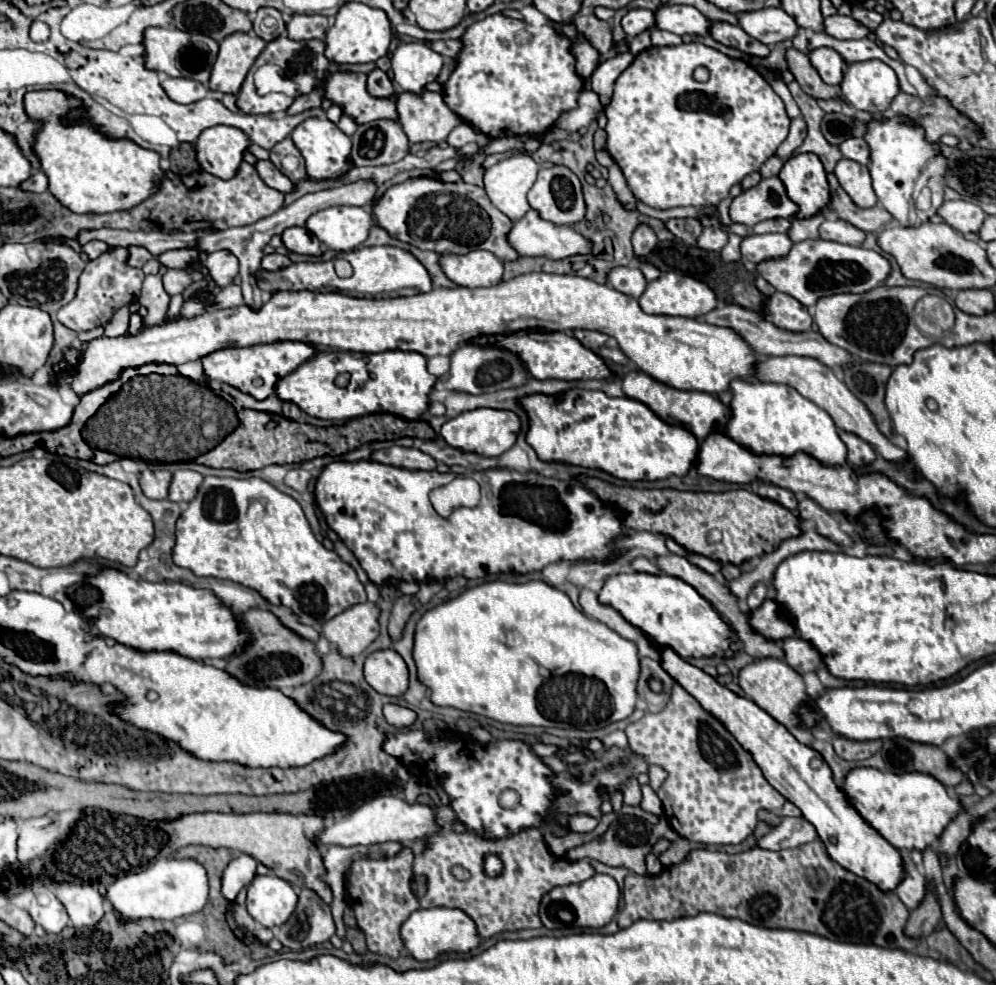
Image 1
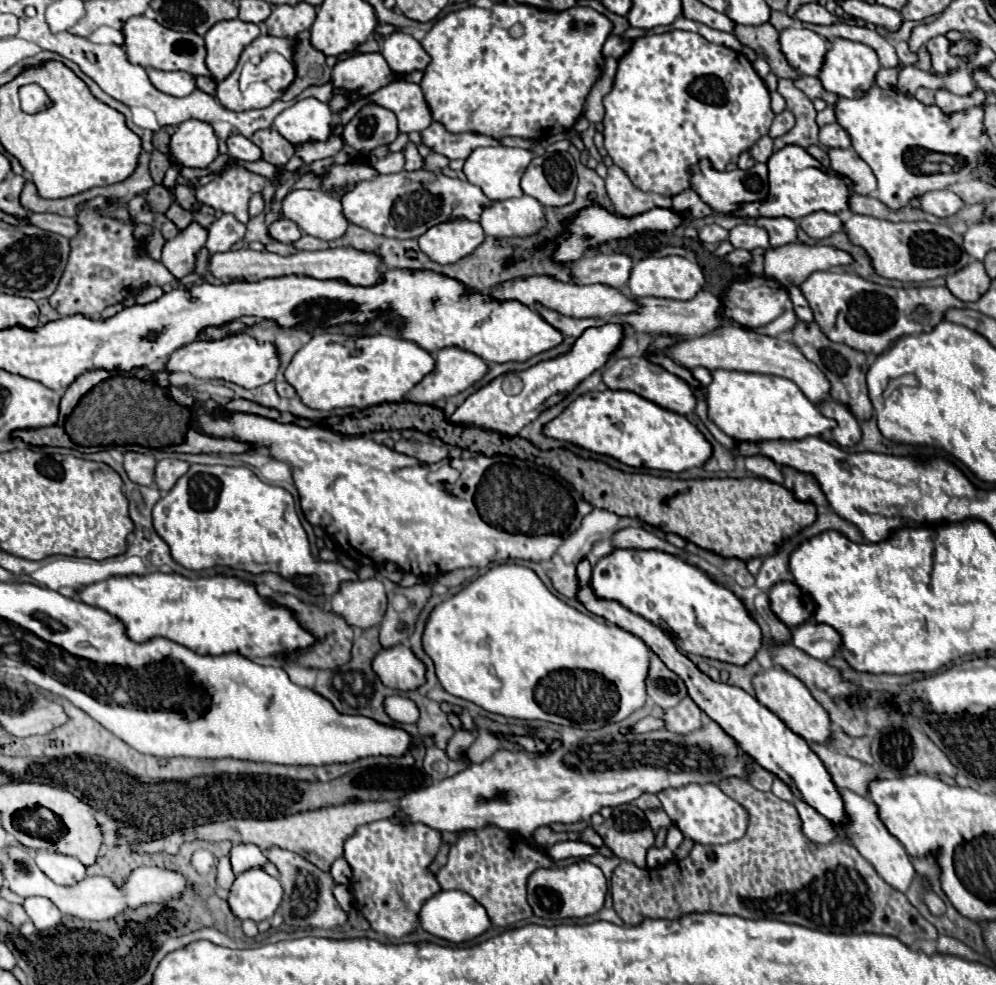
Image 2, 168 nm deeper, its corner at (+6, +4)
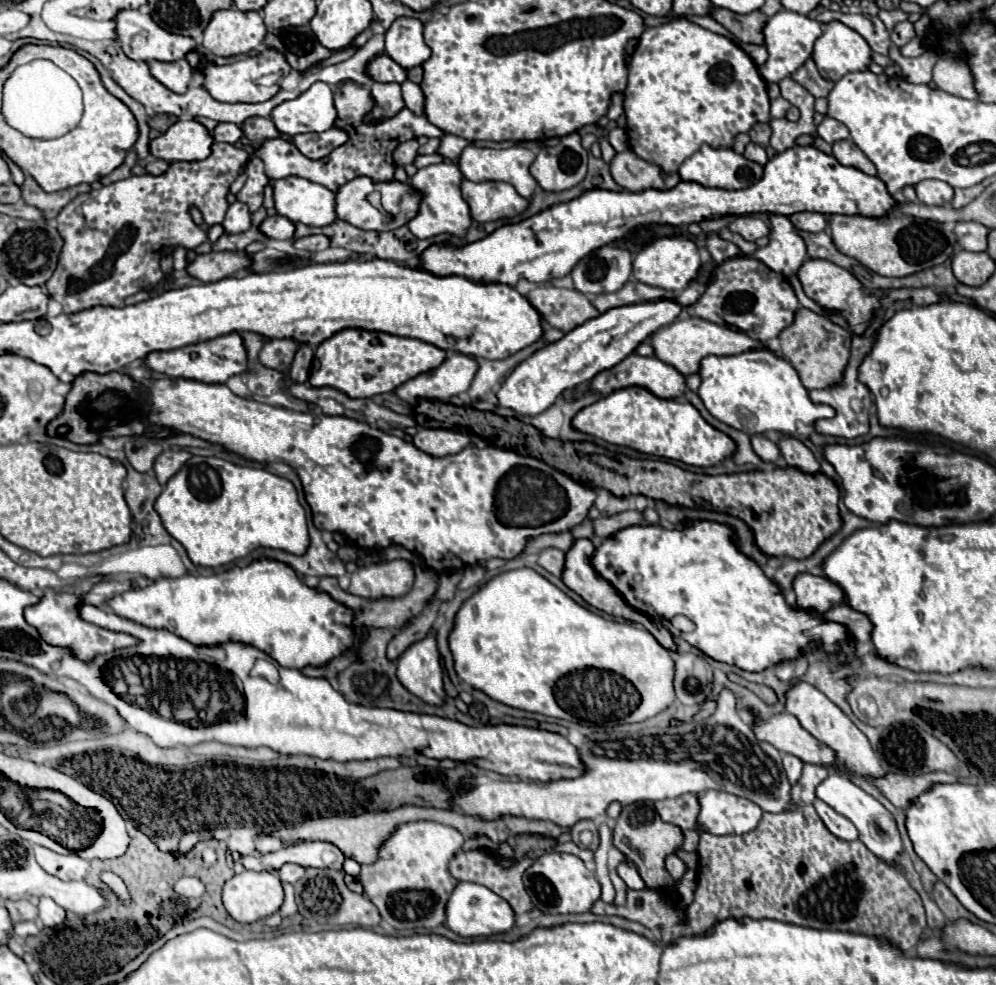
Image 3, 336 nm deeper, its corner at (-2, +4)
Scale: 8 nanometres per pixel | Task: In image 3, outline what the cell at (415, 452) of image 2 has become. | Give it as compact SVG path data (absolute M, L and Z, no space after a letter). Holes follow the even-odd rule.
M420 429L414 435L414 445L428 455L446 457L470 445L470 435L452 429Z

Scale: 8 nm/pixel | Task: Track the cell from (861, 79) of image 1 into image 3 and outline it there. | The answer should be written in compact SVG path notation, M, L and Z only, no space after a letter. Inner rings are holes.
M830 21L822 25L824 33L816 39L812 59L830 81L842 79L846 73L868 69L872 49L868 43L850 27L840 21Z

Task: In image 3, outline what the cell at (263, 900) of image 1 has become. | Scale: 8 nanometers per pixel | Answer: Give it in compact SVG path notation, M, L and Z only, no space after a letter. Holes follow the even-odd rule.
M242 871L224 883L222 901L234 921L254 923L280 909L284 891L276 873Z

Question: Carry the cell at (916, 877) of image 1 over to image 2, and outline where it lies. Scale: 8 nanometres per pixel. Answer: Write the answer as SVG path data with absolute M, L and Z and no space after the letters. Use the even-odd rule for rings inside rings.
M840 789L842 793L842 799L844 799L844 807L846 807L846 813L850 817L850 827L844 829L844 835L848 837L848 841L852 841L852 845L860 851L860 855L872 863L872 867L878 871L878 875L888 883L892 885L896 891L900 893L906 893L912 879L916 877L914 873L914 867L910 863L910 857L906 853L906 849L902 847L902 843L892 837L888 833L888 829L884 827L884 823L878 819L878 809L876 805L868 799L868 797L860 797L858 793L852 793L852 791L846 791L846 789Z

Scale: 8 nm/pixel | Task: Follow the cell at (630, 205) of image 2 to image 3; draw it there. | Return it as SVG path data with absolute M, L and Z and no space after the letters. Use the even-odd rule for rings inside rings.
M630 149L616 153L614 159L610 161L610 171L614 181L626 189L626 191L640 191L640 189L666 189L660 169L632 153Z

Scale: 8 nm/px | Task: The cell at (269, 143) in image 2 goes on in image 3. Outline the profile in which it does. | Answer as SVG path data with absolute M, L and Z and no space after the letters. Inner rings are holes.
M248 117L248 121L244 121L244 125L240 125L240 129L246 135L246 139L250 139L252 143L258 143L264 139L274 139L280 135L276 125L264 117Z

